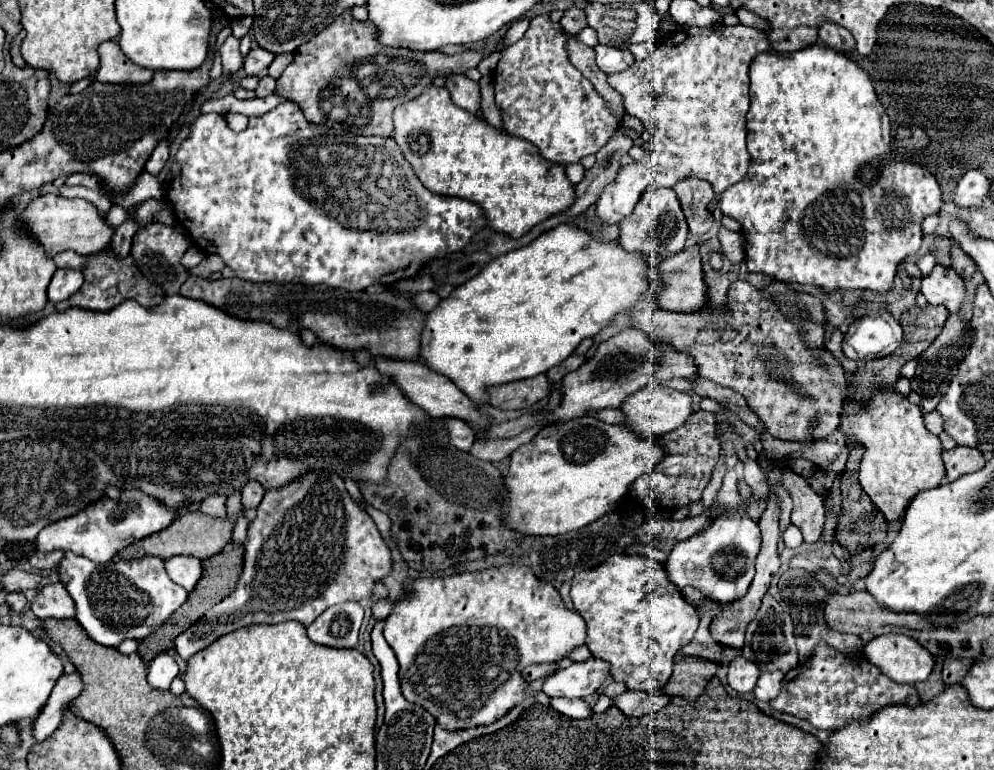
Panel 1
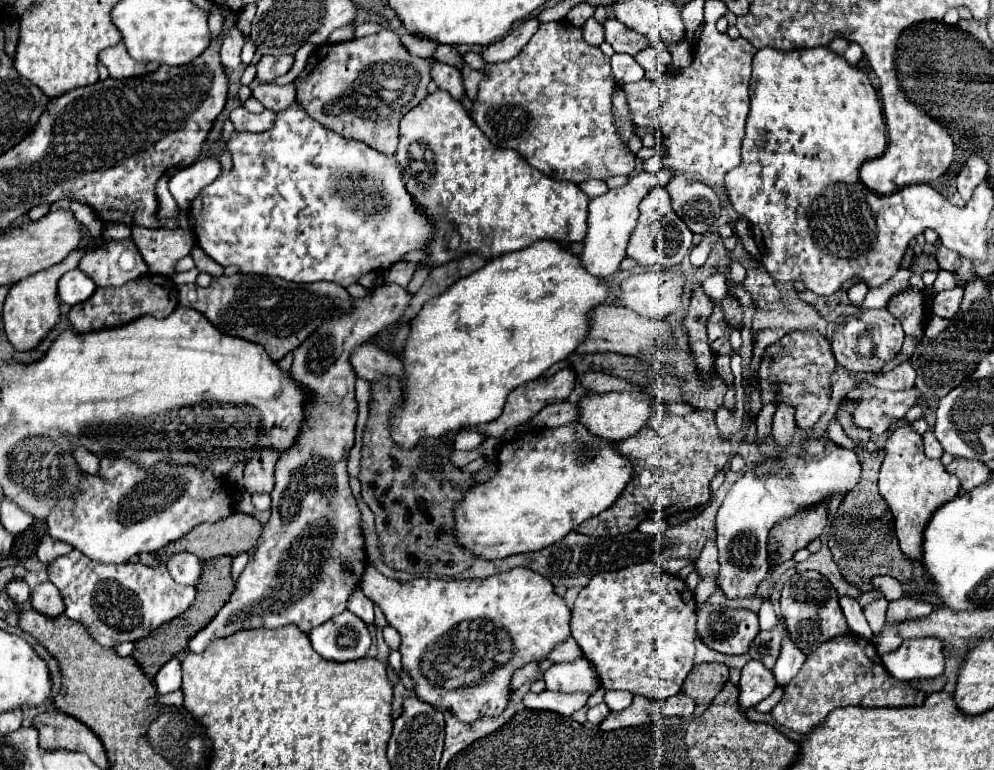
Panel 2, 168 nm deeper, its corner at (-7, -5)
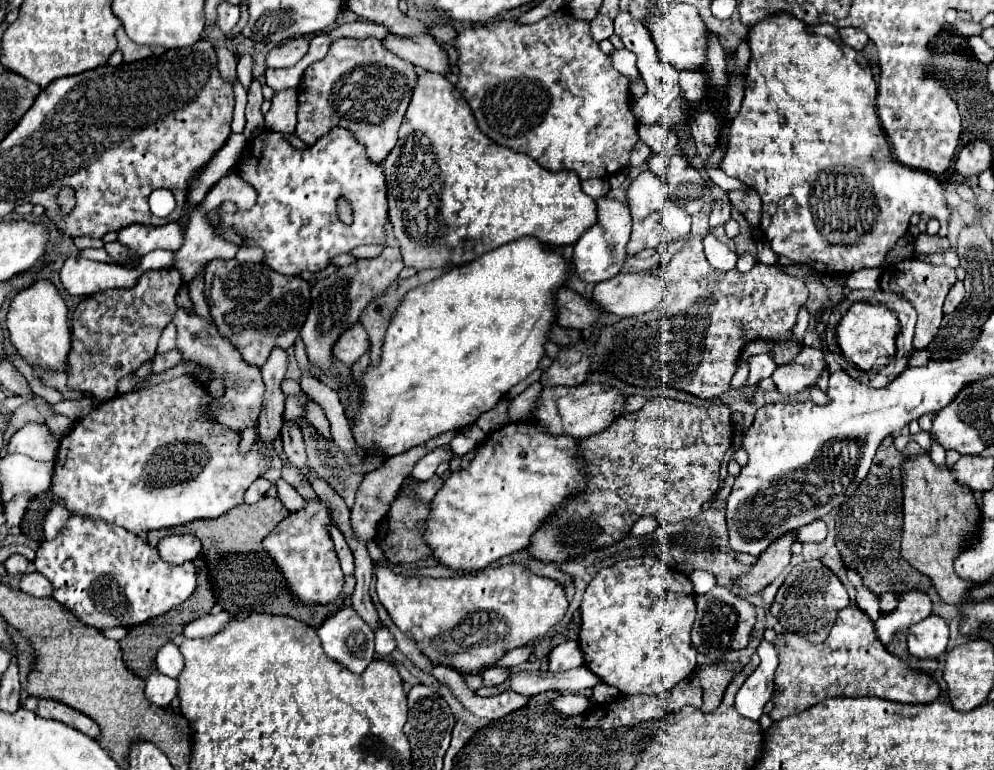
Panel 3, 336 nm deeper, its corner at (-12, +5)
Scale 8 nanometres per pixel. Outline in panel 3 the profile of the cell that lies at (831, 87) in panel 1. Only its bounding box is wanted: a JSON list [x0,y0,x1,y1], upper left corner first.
[720,14,950,272]

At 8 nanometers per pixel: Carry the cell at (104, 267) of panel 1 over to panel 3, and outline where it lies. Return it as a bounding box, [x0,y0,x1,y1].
[66,268,182,400]

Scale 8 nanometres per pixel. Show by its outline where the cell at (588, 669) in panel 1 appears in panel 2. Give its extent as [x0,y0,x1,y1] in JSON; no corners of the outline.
[543,658,599,692]

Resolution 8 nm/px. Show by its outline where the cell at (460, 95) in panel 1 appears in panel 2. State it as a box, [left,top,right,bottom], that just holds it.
[431,62,465,100]

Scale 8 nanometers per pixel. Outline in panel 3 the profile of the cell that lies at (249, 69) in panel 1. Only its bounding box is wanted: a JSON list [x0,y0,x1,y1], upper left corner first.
[266,38,308,68]

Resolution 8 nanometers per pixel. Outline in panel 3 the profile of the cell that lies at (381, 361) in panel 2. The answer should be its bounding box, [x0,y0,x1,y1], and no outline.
[334,324,368,366]

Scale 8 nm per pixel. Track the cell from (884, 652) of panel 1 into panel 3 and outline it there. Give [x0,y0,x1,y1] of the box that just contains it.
[908,614,948,658]

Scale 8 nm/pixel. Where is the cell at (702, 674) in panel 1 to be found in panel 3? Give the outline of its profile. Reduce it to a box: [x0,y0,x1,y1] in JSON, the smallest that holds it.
[696,664,736,712]

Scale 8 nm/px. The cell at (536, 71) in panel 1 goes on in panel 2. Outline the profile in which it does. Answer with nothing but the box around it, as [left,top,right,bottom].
[465,20,635,184]

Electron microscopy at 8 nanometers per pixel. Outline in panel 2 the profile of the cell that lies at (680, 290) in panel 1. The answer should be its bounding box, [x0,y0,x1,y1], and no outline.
[615,272,683,318]

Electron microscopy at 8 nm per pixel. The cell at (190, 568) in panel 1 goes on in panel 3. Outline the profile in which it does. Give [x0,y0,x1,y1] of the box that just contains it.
[158,534,202,564]

